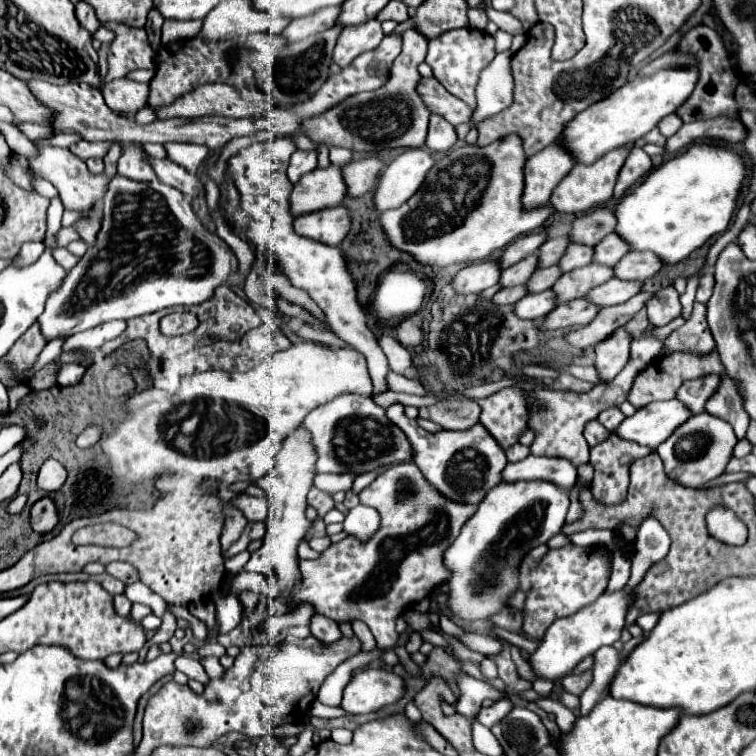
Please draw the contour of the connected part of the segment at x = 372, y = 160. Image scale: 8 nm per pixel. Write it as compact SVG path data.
M375 155L351 161L341 169L341 175L347 185L347 197L361 197L369 193L375 185L375 177L379 175L383 161Z

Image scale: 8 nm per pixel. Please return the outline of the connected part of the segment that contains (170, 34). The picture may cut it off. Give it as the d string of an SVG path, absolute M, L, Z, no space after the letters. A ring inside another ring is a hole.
M165 21L161 43L169 45L181 39L191 39L197 29L201 29L201 21Z

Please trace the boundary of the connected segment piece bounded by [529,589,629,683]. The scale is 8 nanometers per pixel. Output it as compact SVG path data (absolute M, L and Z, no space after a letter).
M625 591L617 593L603 593L593 605L579 609L579 613L569 615L565 619L557 619L539 641L535 653L529 655L531 671L537 679L559 681L561 677L569 675L587 655L593 655L603 645L613 645L621 637L621 629L625 627L625 613L629 605L629 595Z

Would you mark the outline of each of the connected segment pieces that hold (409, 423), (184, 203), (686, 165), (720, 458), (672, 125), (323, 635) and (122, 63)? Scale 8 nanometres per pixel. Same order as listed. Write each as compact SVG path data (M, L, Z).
M393 403L387 407L387 417L403 429L403 433L409 437L413 451L417 457L413 457L413 463L425 473L427 481L437 485L445 497L451 497L453 501L461 503L479 503L481 497L491 489L491 485L497 485L501 481L501 469L507 465L505 451L495 441L495 437L481 425L475 423L467 431L437 431L429 433L421 429L415 419L405 417L405 407L401 403Z
M117 175L103 197L103 225L97 233L97 241L65 275L61 287L49 293L43 313L37 317L41 333L47 341L53 341L93 329L105 321L131 319L175 305L203 303L213 297L215 287L227 281L227 277L235 269L233 261L235 255L229 245L199 223L183 193L159 181L145 185Z
M701 143L653 169L615 207L615 233L631 251L651 251L665 265L683 261L709 237L729 227L735 199L745 177L745 165L737 153L717 143Z
M709 413L691 415L683 425L679 425L673 435L657 447L659 457L663 459L665 473L675 481L681 481L685 487L703 487L705 483L717 479L725 473L729 459L733 457L733 447L737 437L729 423L711 417Z
M667 115L667 117L663 117L661 121L659 121L659 131L665 135L665 137L671 137L673 133L677 133L679 131L679 127L683 125L683 121L677 117L677 115Z
M315 613L311 617L311 635L315 635L317 639L321 639L325 643L333 643L333 641L337 641L337 637L341 637L341 631L335 621L331 621L325 615Z
M107 23L105 27L115 31L115 39L111 43L111 69L101 77L101 85L127 75L129 71L155 67L155 53L147 41L145 29L127 29L125 25L115 23Z

